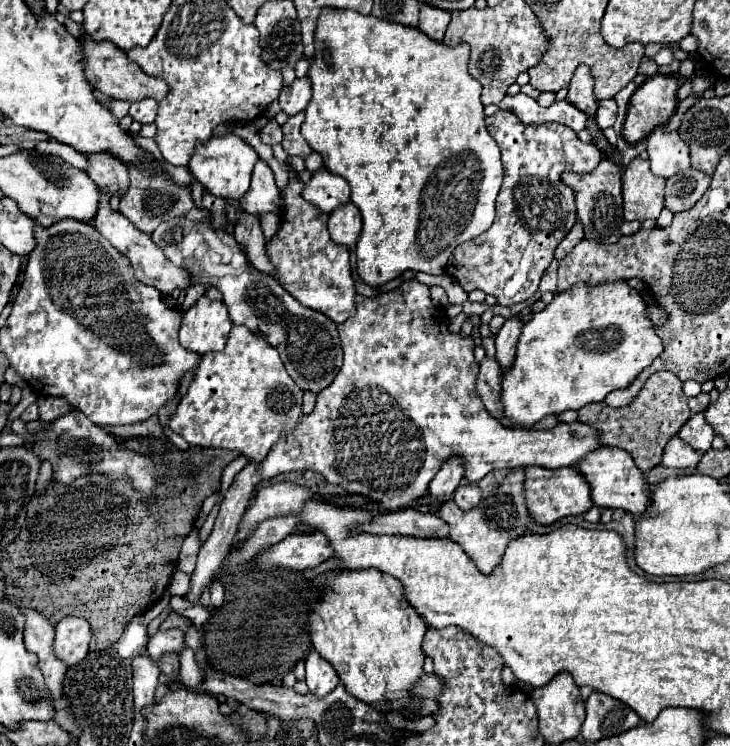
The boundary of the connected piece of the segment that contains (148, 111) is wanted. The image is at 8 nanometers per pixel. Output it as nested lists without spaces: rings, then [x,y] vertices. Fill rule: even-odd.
[[[151,98],[133,102],[129,114],[133,116],[133,120],[137,120],[141,124],[151,124],[151,122],[155,122],[155,116],[157,116],[157,102]]]

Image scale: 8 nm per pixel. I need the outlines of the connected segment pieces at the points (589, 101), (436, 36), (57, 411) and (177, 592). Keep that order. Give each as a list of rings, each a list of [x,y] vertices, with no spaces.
[[[579,66],[579,70],[575,72],[575,76],[573,76],[571,84],[569,84],[567,102],[571,102],[575,108],[579,108],[581,112],[585,112],[587,116],[595,114],[597,100],[593,96],[591,70],[587,70],[587,66]]]
[[[421,6],[421,14],[419,14],[419,30],[423,34],[427,34],[429,38],[441,42],[447,30],[447,24],[451,20],[451,14],[447,14],[445,10],[433,10],[431,6]]]
[[[41,396],[37,400],[37,406],[39,406],[41,422],[53,422],[73,410],[73,406],[65,398],[59,398],[59,396]]]
[[[177,570],[177,572],[173,574],[171,584],[169,584],[169,592],[171,592],[173,596],[183,596],[183,594],[189,592],[189,588],[191,588],[191,576],[187,576],[187,574],[183,574],[183,572]]]

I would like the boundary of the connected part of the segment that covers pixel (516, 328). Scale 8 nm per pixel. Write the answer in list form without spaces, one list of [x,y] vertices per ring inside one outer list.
[[[509,318],[509,320],[505,320],[503,328],[499,330],[499,334],[495,338],[497,362],[499,362],[501,370],[509,370],[511,364],[515,362],[515,346],[517,346],[521,328],[523,328],[523,324],[519,318]]]

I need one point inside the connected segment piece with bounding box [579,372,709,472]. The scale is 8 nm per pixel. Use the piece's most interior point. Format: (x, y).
(643, 428)

